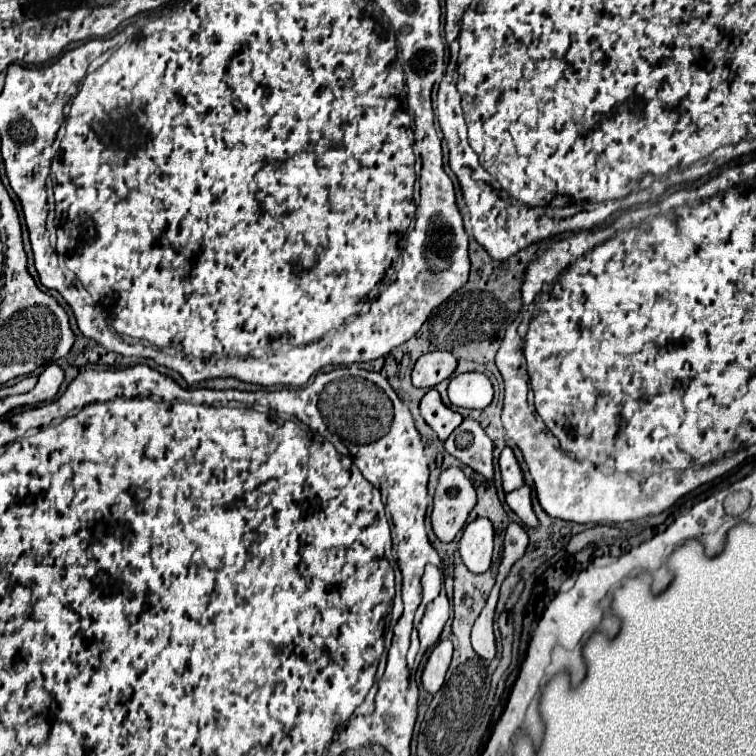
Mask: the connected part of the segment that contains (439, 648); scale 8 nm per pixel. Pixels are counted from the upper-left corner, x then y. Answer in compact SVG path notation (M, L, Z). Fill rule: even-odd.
M449 639L445 641L439 641L435 645L435 649L431 651L425 667L423 667L423 675L421 675L421 681L423 681L423 687L429 691L429 693L437 693L445 681L445 673L447 673L447 667L451 663L451 655L453 655L453 645Z

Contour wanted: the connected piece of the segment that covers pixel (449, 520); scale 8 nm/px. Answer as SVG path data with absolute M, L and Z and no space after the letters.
M449 467L441 471L433 495L431 513L431 525L437 539L441 539L443 543L453 541L467 523L467 517L475 503L477 493L459 467Z

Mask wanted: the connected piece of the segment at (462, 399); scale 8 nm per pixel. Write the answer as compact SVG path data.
M461 373L451 377L447 393L455 407L485 409L493 399L493 385L483 373Z

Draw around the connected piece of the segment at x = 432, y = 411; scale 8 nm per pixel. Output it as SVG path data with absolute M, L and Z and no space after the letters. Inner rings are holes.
M429 389L425 393L425 397L421 399L421 417L437 433L437 437L441 441L445 441L463 421L463 417L457 411L443 405L443 401L435 389Z

